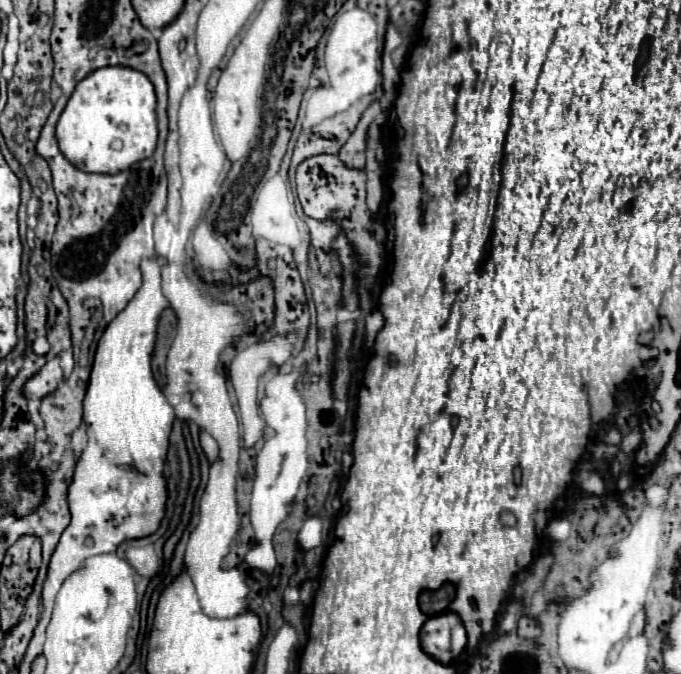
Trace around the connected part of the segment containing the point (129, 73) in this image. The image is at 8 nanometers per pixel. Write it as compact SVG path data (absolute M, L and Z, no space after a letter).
M100 68L76 84L58 124L60 152L82 172L118 174L138 160L152 156L156 148L156 94L150 80L132 68Z

